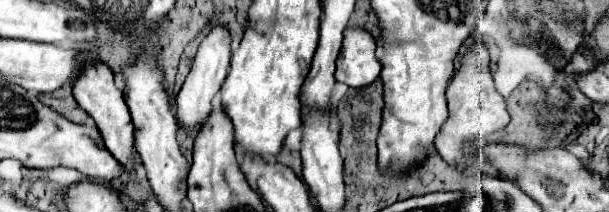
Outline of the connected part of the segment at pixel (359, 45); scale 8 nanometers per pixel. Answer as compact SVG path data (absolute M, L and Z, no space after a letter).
M349 26L343 32L343 48L337 58L335 80L351 88L363 88L381 72L381 64L375 56L375 38L359 26Z

